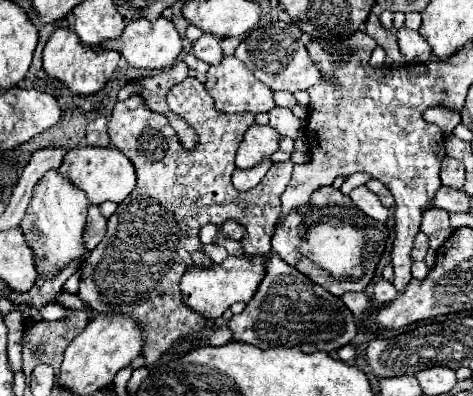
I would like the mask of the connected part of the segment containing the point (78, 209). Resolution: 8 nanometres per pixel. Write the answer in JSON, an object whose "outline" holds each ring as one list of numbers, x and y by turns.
{"outline":[[50,170,34,188,34,196,28,204,26,216,20,222,20,230,32,246,34,252,34,264,38,270,38,278,52,278,58,272,62,272,70,262,78,260,84,262,88,258,82,234,86,226,86,212,88,212,88,200,82,190,76,190,62,174,56,170]]}

